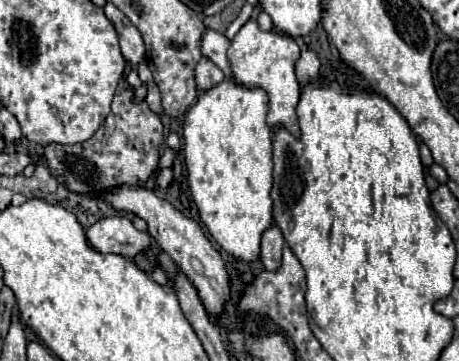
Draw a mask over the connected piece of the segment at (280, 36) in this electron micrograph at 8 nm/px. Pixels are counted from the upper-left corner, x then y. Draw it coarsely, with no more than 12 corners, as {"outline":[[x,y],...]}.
{"outline":[[250,19],[230,41],[234,79],[270,97],[268,125],[298,135],[300,49]]}

